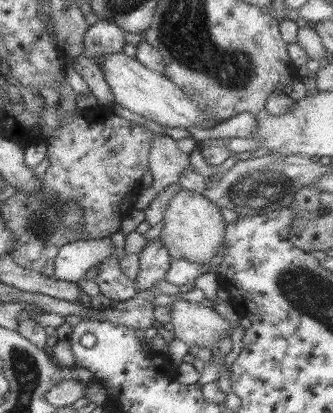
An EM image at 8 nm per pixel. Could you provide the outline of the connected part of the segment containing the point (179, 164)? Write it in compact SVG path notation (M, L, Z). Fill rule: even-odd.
M155 133L148 152L148 171L152 175L152 184L132 197L133 209L144 210L164 187L177 183L177 177L190 169L188 154L179 151L176 141L165 135Z

